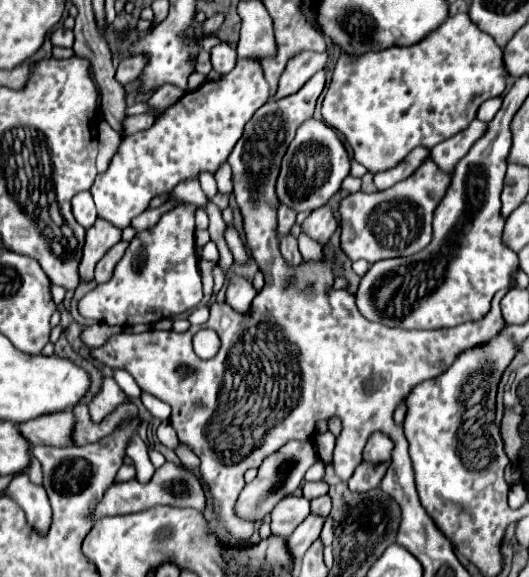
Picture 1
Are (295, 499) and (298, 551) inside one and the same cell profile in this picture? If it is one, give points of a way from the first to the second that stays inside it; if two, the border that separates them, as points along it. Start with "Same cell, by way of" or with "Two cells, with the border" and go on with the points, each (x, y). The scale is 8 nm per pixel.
Two cells, with the border (287, 539), (294, 533), (294, 530), (296, 530), (296, 528), (302, 522), (304, 522), (304, 520), (306, 520), (306, 518), (311, 514)

